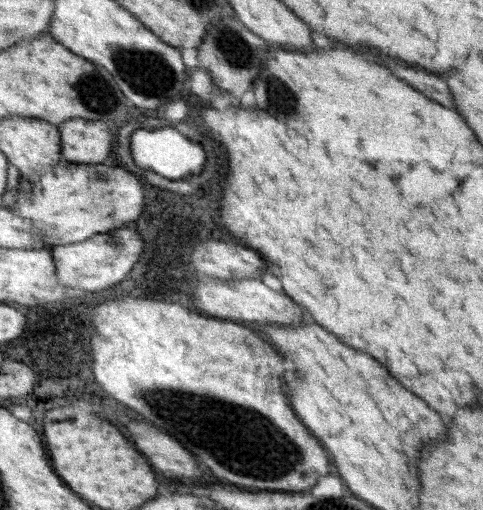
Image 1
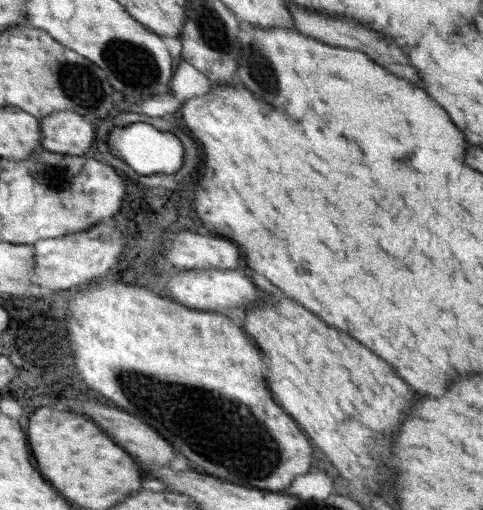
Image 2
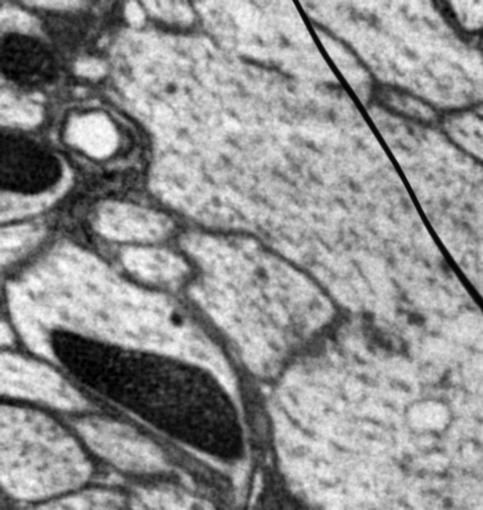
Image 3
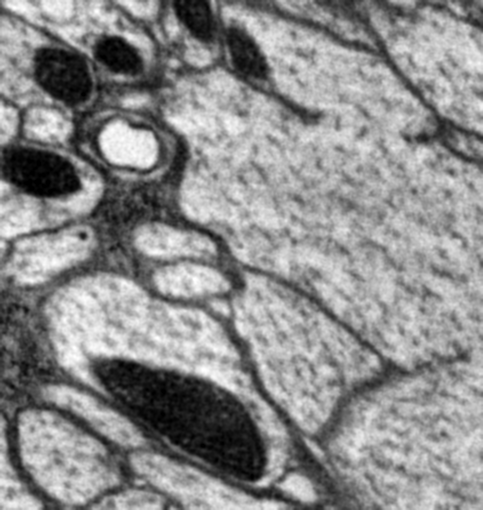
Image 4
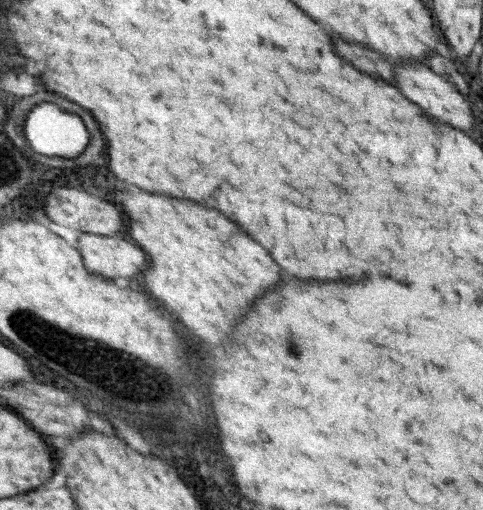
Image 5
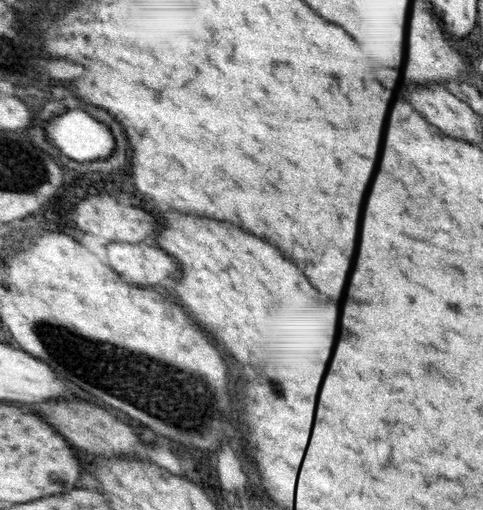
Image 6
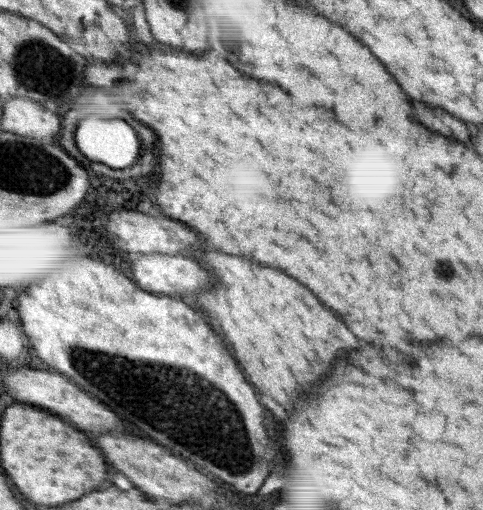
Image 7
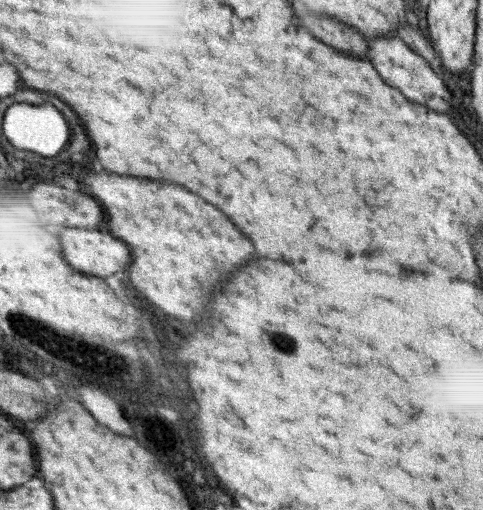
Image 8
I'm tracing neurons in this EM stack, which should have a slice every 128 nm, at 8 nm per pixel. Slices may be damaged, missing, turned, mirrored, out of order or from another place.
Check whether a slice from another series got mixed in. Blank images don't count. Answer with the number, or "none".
none

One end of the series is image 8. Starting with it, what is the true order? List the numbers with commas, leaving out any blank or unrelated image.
8, 5, 6, 3, 7, 4, 2, 1

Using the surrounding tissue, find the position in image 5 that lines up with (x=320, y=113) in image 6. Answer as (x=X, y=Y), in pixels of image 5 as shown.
(x=307, y=111)

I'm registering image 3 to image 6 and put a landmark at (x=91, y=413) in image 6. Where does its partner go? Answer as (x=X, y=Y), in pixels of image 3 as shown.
(x=85, y=409)

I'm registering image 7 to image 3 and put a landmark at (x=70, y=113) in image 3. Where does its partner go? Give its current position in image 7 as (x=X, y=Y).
(x=65, y=116)

